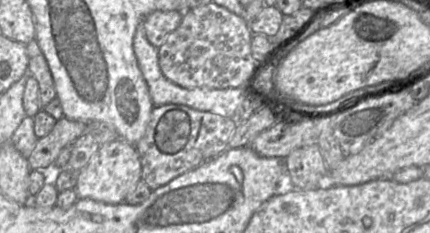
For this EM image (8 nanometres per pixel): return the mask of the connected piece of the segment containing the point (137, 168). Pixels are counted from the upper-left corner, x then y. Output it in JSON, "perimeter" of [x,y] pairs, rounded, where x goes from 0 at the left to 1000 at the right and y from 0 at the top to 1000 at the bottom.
{"perimeter":[[[284,597],[244,614],[212,670],[205,704],[179,742],[174,820],[186,854],[247,876],[279,876],[328,773],[328,695],[316,631]]]}

